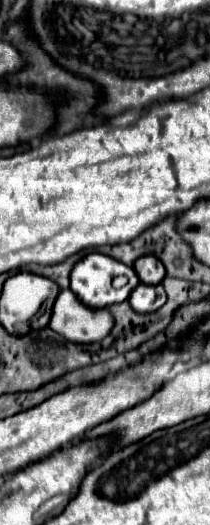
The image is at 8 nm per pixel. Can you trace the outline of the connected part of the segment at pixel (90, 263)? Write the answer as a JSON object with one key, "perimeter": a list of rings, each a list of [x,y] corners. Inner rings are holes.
{"perimeter":[[[88,253],[70,273],[70,289],[92,309],[104,309],[126,301],[138,283],[140,279],[132,267],[102,253]],[[116,275],[128,275],[128,285],[124,289],[112,287],[112,279]]]}

